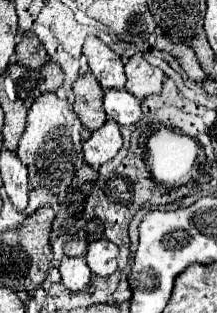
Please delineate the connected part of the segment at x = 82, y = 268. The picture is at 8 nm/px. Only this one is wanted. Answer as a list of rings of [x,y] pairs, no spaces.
[[[65,256],[59,264],[59,272],[61,272],[61,282],[73,292],[83,290],[91,278],[91,270],[85,264],[85,258],[67,258]]]

